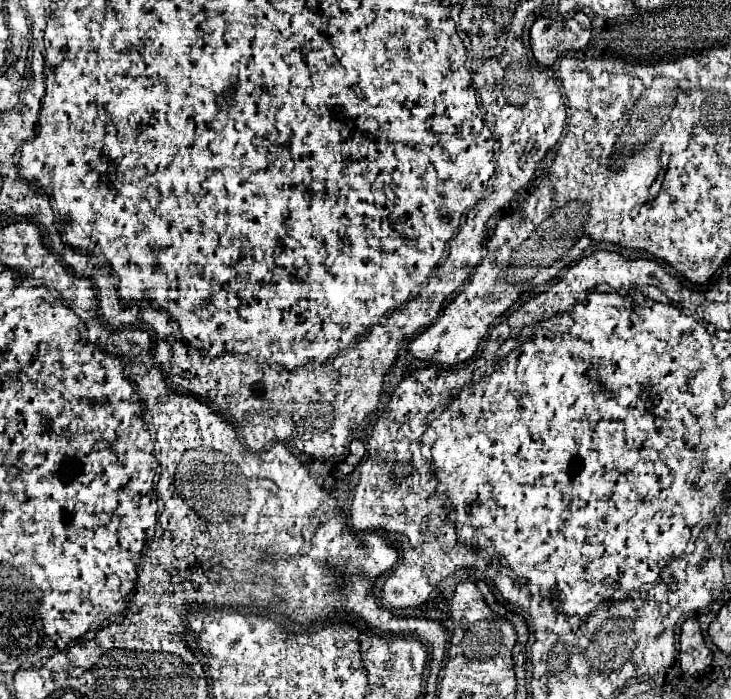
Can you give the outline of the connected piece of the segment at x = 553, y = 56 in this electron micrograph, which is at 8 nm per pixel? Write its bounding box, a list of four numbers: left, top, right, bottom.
[530,13,590,65]

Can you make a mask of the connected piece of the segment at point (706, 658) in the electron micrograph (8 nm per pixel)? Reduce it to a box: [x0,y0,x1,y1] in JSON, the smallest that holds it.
[678,619,712,675]

